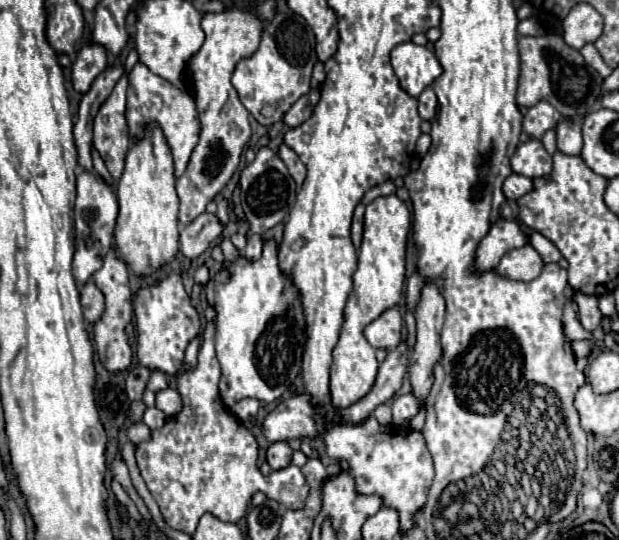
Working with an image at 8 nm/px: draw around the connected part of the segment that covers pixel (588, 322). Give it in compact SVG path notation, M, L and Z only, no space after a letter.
M577 292L575 302L579 306L579 322L583 324L585 330L593 332L601 324L601 312L598 309L598 299L596 296L585 296Z

